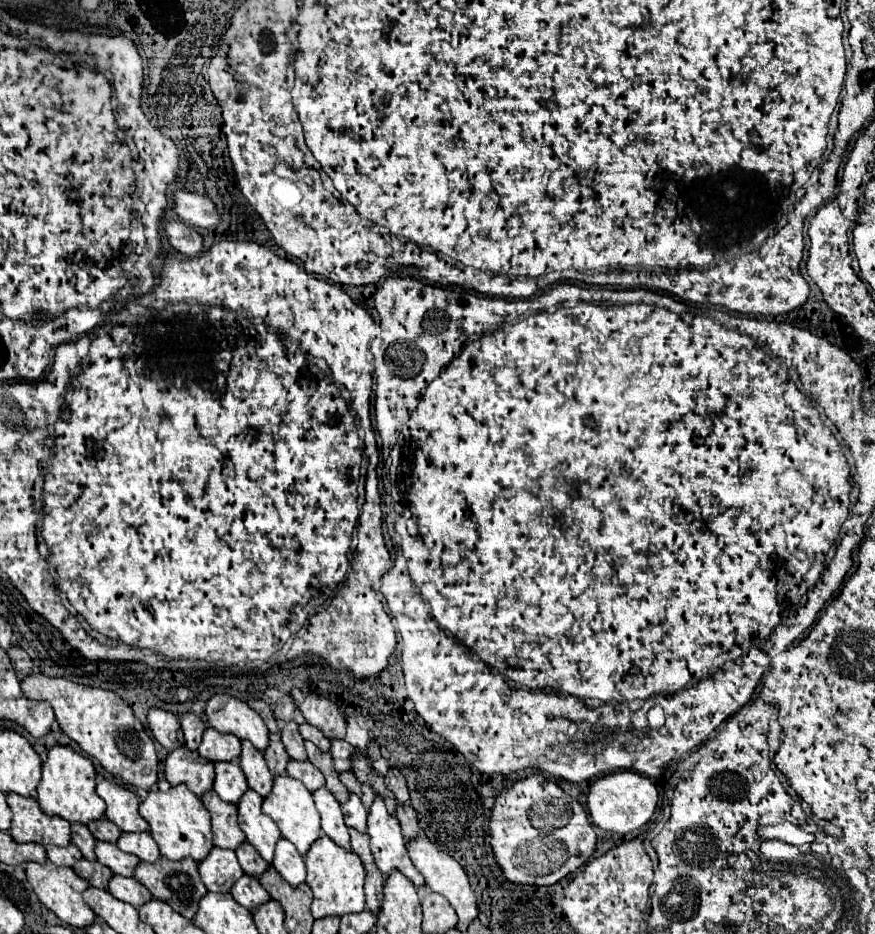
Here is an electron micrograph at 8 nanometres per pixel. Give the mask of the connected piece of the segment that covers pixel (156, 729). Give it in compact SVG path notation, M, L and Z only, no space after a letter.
M158 708L150 710L148 712L148 728L152 730L154 740L160 742L160 746L164 746L168 752L184 746L180 720L174 714L158 710Z

